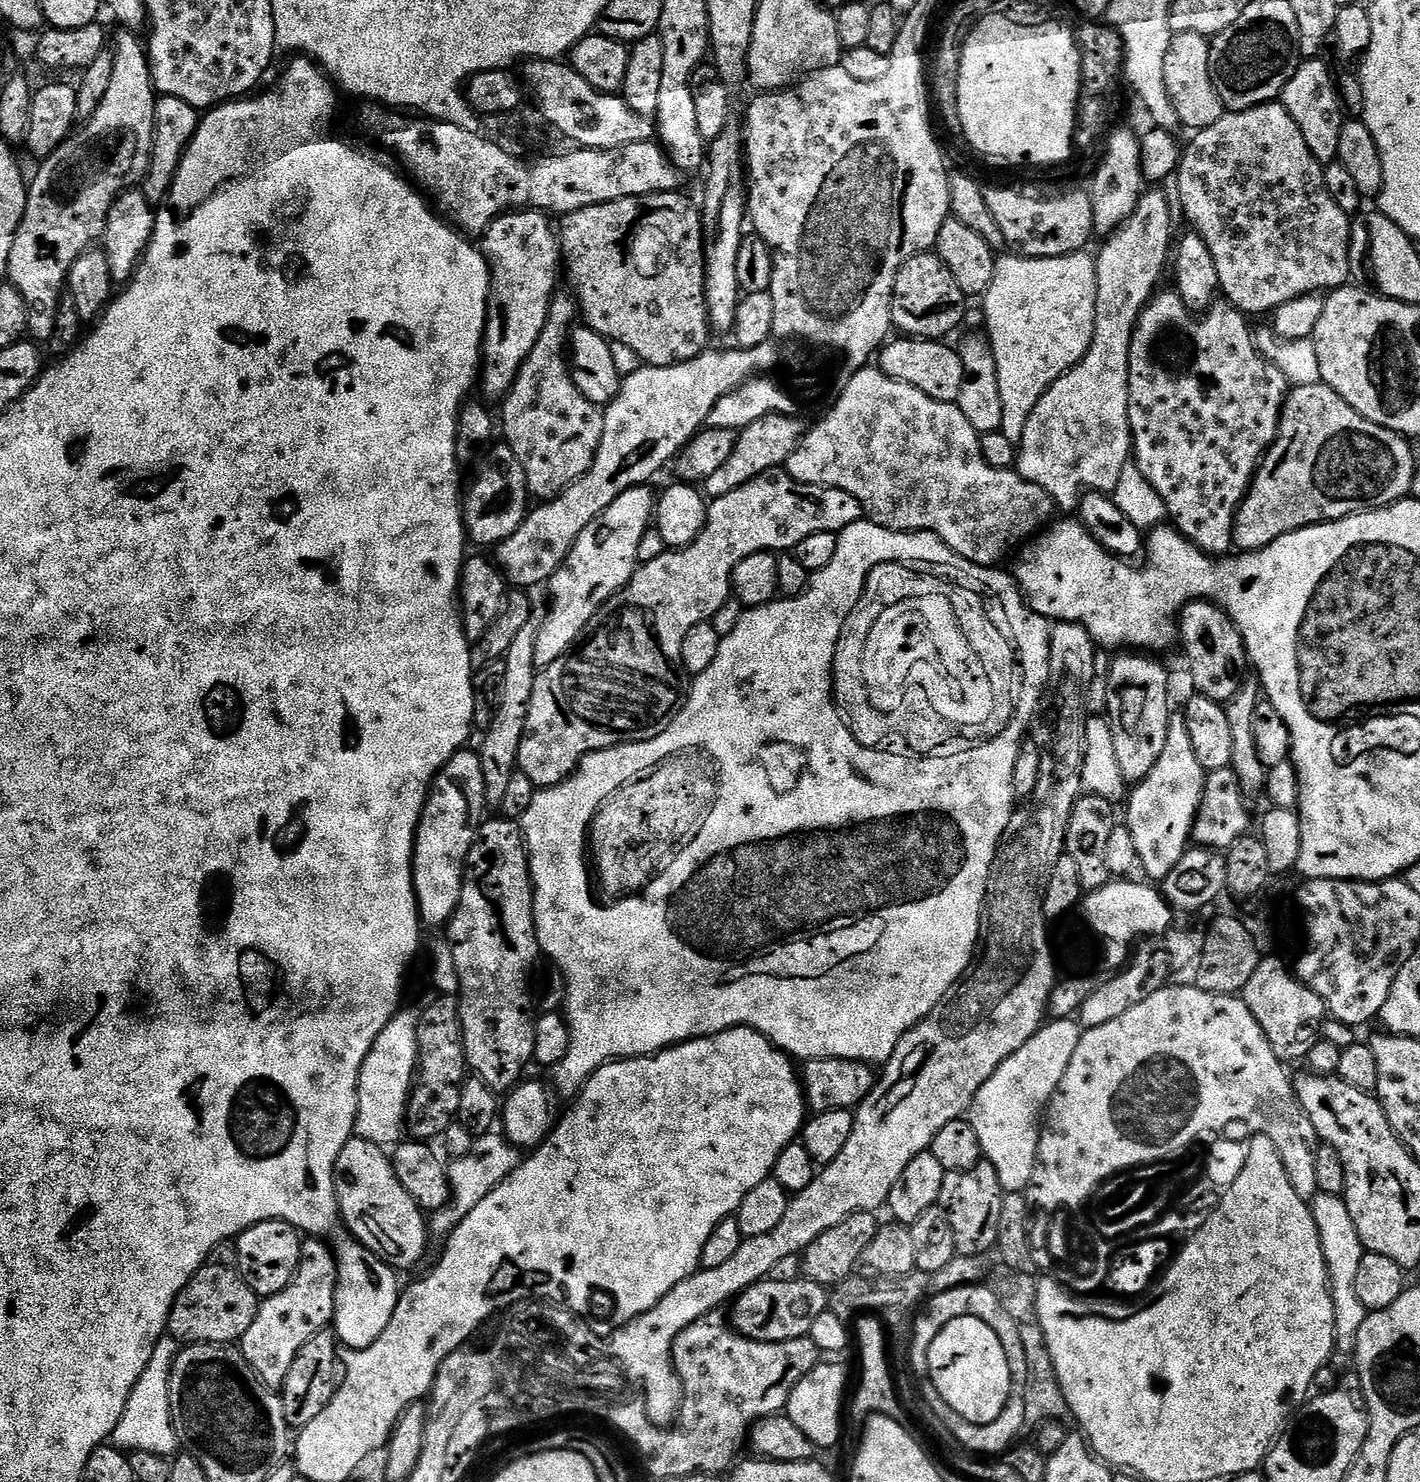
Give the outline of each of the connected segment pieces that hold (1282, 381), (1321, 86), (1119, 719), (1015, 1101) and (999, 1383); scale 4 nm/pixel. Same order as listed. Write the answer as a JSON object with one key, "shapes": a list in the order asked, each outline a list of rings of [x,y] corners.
{"shapes":[[[[1160,290],[1140,311],[1140,317],[1130,342],[1128,421],[1132,431],[1134,463],[1138,466],[1142,478],[1146,478],[1146,482],[1150,482],[1150,486],[1154,486],[1154,490],[1158,490],[1158,498],[1162,498],[1162,502],[1166,502],[1171,527],[1182,533],[1191,544],[1198,546],[1209,556],[1217,558],[1223,558],[1233,551],[1232,531],[1234,530],[1236,515],[1246,498],[1252,479],[1256,476],[1256,471],[1260,469],[1261,460],[1268,453],[1268,447],[1276,441],[1278,426],[1280,425],[1280,409],[1284,407],[1284,399],[1290,391],[1289,382],[1282,374],[1282,370],[1278,370],[1278,366],[1274,366],[1274,362],[1270,362],[1258,350],[1253,325],[1250,326],[1248,323],[1250,323],[1249,317],[1223,298],[1217,299],[1207,312],[1193,314],[1184,305],[1182,298],[1175,290],[1168,290],[1168,292]]],[[[1308,58],[1301,63],[1300,69],[1286,82],[1282,103],[1294,118],[1298,130],[1302,130],[1302,139],[1310,146],[1310,154],[1318,158],[1322,165],[1331,164],[1338,154],[1338,137],[1342,134],[1342,126],[1346,113],[1340,103],[1337,81],[1332,80],[1332,72],[1323,64],[1323,59]]],[[[1120,654],[1108,672],[1108,712],[1106,719],[1110,730],[1114,734],[1114,751],[1118,754],[1118,767],[1122,770],[1122,778],[1129,785],[1135,786],[1154,770],[1154,762],[1166,750],[1168,737],[1168,672],[1159,664],[1159,659],[1148,654]]],[[[1053,1019],[1022,1046],[978,1090],[970,1109],[970,1119],[978,1142],[982,1142],[983,1159],[998,1170],[998,1178],[1005,1192],[1024,1192],[1032,1180],[1041,1120],[1050,1098],[1070,1066],[1070,1057],[1078,1047],[1082,1029],[1075,1019]]],[[[960,1314],[931,1337],[928,1379],[960,1420],[986,1425],[996,1423],[1006,1406],[1012,1371],[1008,1356],[1002,1350],[1002,1342],[994,1330],[971,1314]]]]}

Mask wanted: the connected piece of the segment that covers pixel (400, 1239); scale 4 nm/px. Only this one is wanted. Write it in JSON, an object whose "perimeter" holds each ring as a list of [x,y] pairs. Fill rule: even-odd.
{"perimeter":[[[353,1138],[342,1146],[334,1170],[336,1201],[343,1227],[391,1268],[412,1268],[424,1256],[430,1241],[425,1213],[410,1198],[406,1186],[394,1174],[392,1157],[381,1145]]]}

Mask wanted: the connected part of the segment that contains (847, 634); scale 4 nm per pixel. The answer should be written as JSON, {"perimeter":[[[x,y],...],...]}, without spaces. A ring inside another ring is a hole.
{"perimeter":[[[906,564],[874,566],[864,583],[862,598],[858,598],[858,606],[854,606],[854,610],[846,614],[846,622],[842,622],[842,634],[838,634],[838,646],[834,646],[831,703],[839,706],[839,713],[847,718],[846,723],[851,732],[873,723],[868,710],[868,690],[865,687],[863,670],[866,640],[870,636],[870,630],[874,628],[874,622],[878,622],[878,618],[882,618],[882,614],[890,610],[890,606],[898,606],[898,602],[906,602],[910,598],[925,596],[934,591],[931,578],[920,572],[923,571]]]}

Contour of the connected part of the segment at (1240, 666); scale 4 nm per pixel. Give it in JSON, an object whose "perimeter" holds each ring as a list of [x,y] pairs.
{"perimeter":[[[1193,600],[1179,614],[1178,640],[1181,645],[1184,643],[1184,652],[1188,655],[1188,668],[1196,687],[1193,689],[1211,700],[1227,702],[1234,698],[1240,681],[1246,676],[1244,667],[1247,669],[1250,661],[1244,640],[1228,613],[1207,600]]]}

